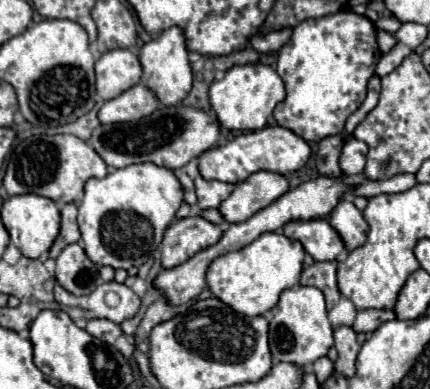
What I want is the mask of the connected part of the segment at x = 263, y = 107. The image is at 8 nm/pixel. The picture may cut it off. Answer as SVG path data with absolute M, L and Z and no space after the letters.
M246 64L234 66L226 72L226 76L210 86L210 102L220 120L220 124L228 130L260 130L266 126L268 116L286 96L284 82L278 72L268 64Z

